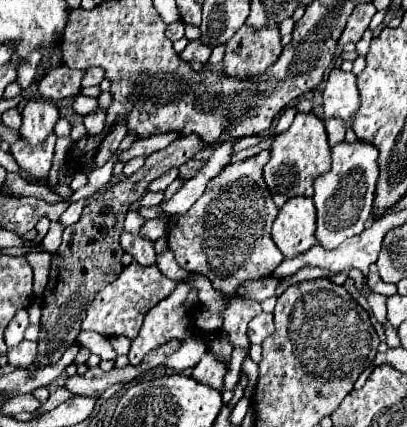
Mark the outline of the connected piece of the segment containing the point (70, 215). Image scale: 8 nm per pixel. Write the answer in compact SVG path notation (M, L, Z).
M78 200L78 202L72 202L70 206L68 206L68 210L60 216L60 222L64 224L64 226L70 226L70 224L74 224L78 218L80 218L80 214L82 214L82 208L84 208L84 200Z

